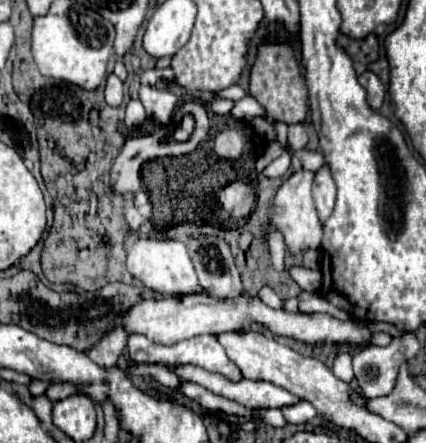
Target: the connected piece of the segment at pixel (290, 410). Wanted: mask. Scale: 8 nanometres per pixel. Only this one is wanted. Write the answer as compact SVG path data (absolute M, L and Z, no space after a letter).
M302 400L302 402L298 402L296 406L282 408L282 414L284 414L284 418L286 418L290 424L304 424L304 422L312 420L314 416L318 416L318 410L316 410L310 402Z

